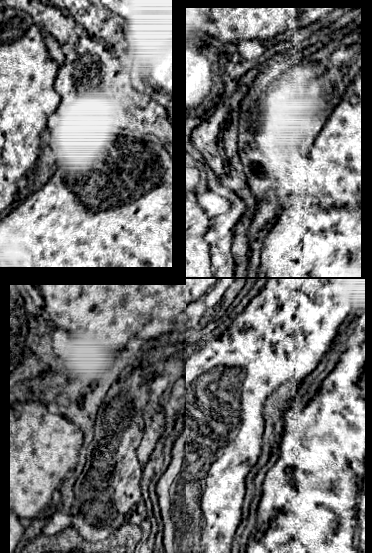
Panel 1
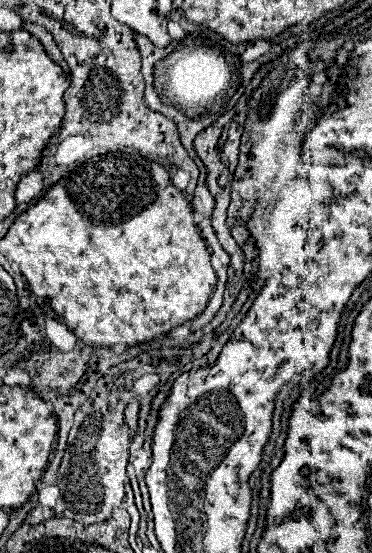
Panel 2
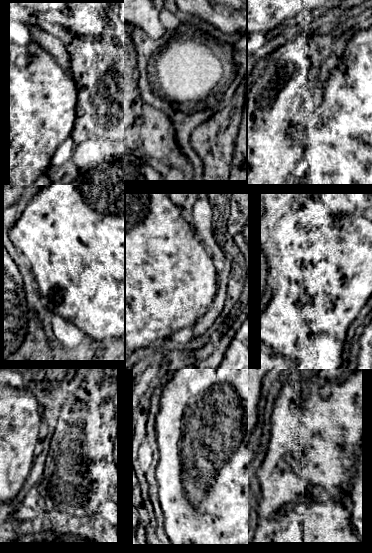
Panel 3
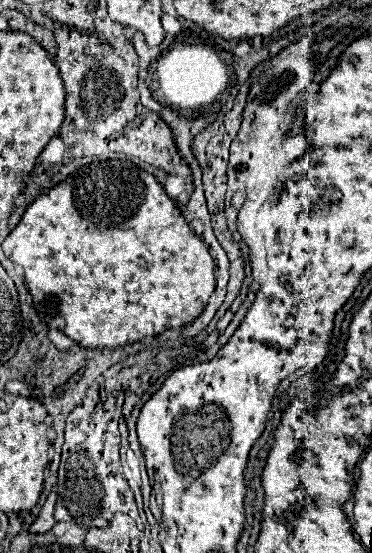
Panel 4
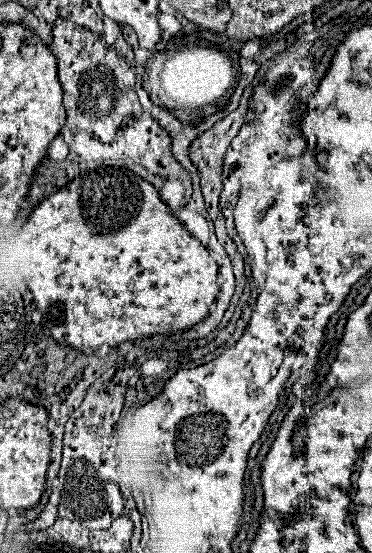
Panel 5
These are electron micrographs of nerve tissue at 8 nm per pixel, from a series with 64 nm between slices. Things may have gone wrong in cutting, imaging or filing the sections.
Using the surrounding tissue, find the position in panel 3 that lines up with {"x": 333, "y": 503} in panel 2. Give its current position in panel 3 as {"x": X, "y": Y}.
{"x": 320, "y": 494}

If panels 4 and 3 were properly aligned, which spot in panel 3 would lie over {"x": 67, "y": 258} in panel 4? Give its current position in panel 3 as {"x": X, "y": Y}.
{"x": 72, "y": 247}

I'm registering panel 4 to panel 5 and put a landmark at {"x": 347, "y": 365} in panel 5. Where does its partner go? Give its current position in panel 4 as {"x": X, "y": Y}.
{"x": 349, "y": 365}

